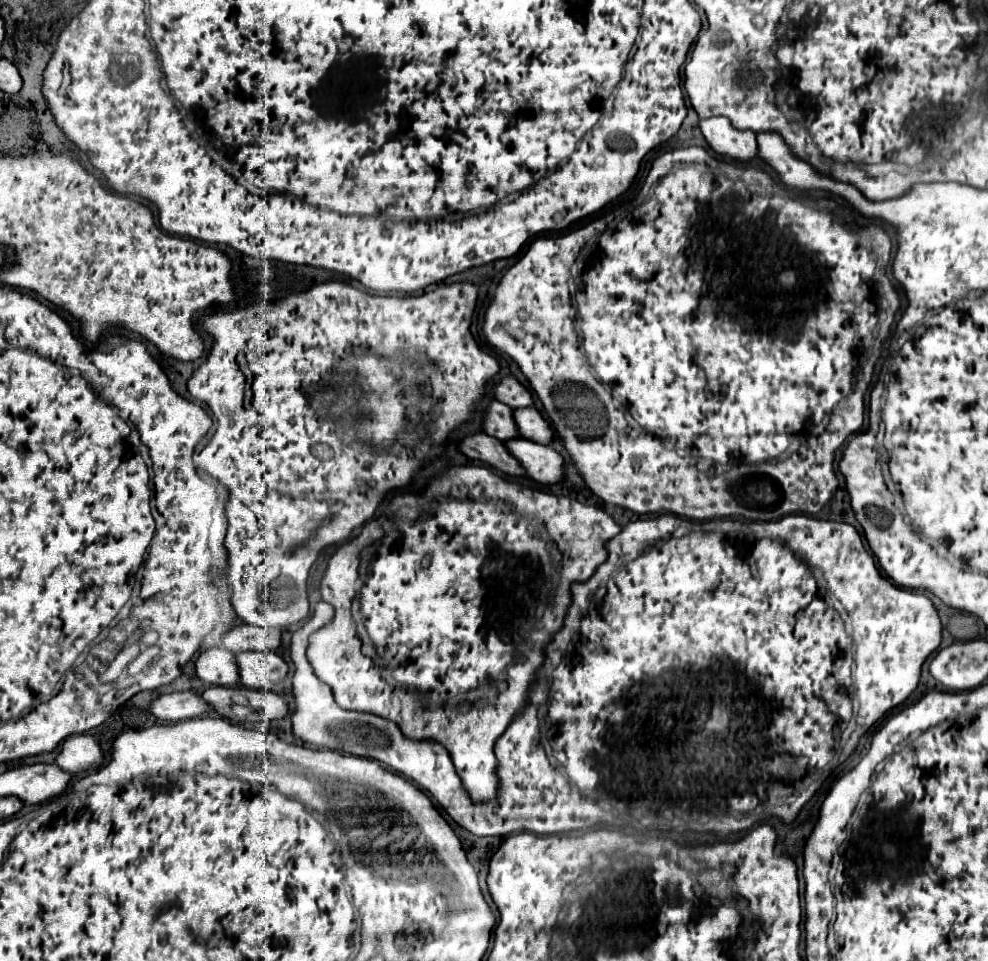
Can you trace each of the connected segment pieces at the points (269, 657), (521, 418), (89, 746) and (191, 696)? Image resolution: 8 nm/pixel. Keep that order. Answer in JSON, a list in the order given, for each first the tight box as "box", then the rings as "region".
[{"box":[236,652,288,688],"region":[[[240,652],[236,654],[240,684],[246,688],[268,688],[288,672],[286,662],[276,652]]]},{"box":[514,406,554,444],"region":[[[534,406],[514,410],[514,422],[522,438],[534,440],[538,444],[550,444],[554,440],[554,432],[550,424],[542,418],[542,414]]]},{"box":[56,736,102,776],"region":[[[70,736],[62,742],[60,754],[56,756],[60,770],[80,776],[102,764],[102,750],[94,736]]]},{"box":[150,692,210,722],"region":[[[194,692],[162,694],[150,702],[150,714],[164,722],[180,722],[206,714],[210,708]]]}]

